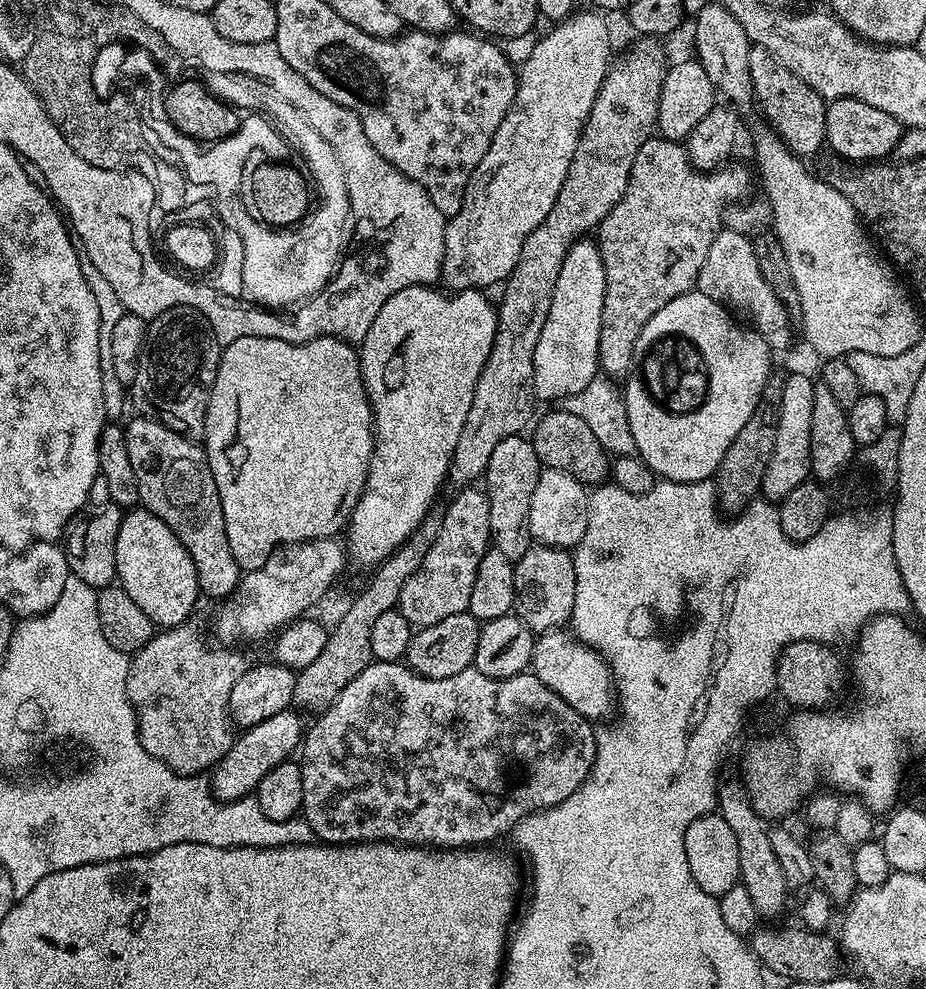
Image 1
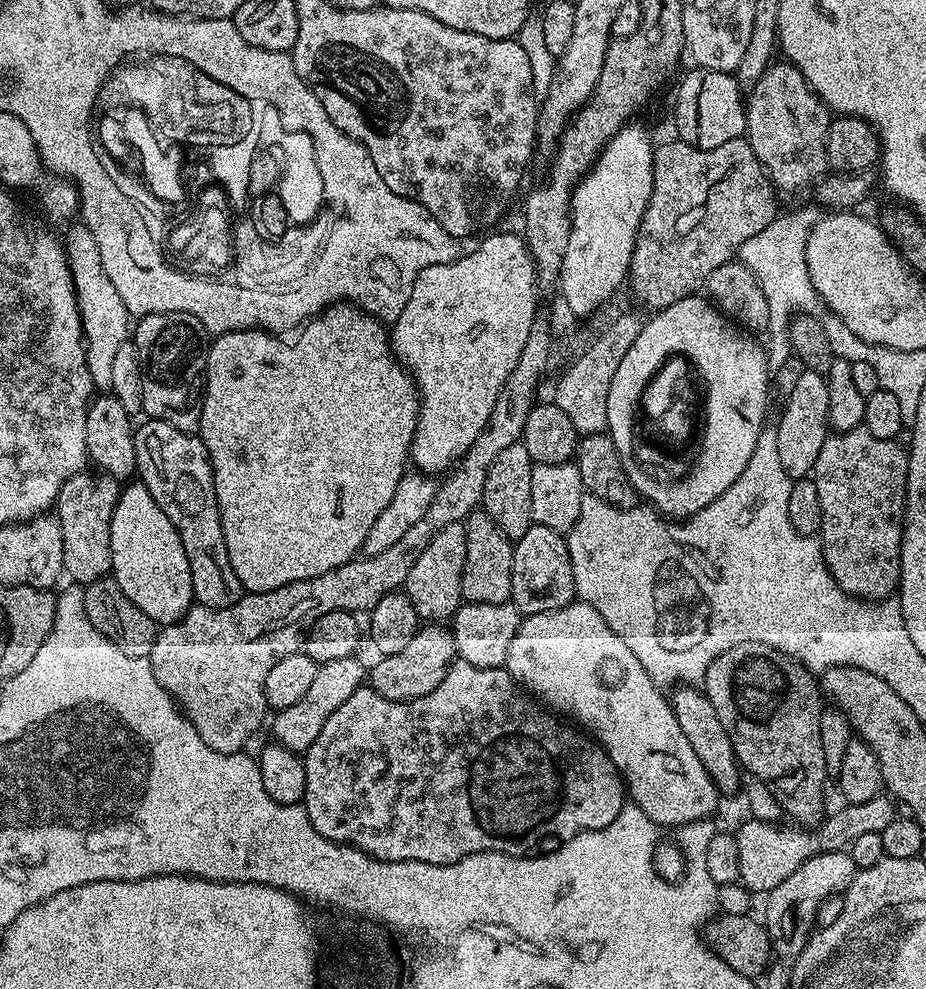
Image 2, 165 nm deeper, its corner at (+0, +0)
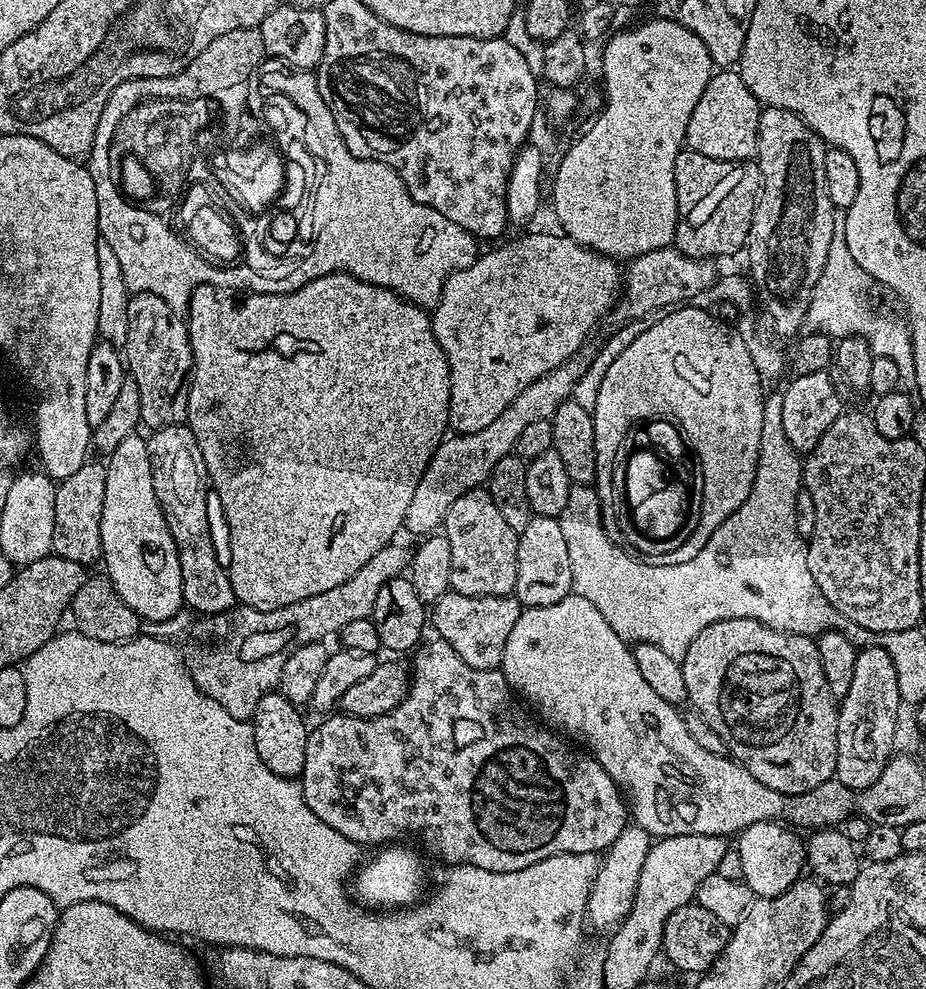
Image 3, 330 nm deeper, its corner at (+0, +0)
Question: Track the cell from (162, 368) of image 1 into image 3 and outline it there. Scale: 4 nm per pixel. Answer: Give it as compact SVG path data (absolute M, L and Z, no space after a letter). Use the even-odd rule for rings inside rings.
M138 292L129 295L122 356L130 378L138 386L138 399L142 401L141 425L155 430L185 423L192 374L192 347L185 317L166 306L158 294Z

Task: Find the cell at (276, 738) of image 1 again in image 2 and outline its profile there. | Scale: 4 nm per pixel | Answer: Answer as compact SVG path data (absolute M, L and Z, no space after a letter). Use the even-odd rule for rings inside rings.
M351 656L319 665L314 683L306 690L306 694L302 694L294 706L281 708L271 717L270 728L272 724L272 732L276 735L273 736L275 743L286 746L291 752L307 752L314 738L322 734L322 726L326 726L330 714L334 714L334 710L338 710L338 706L342 706L342 702L346 702L346 698L350 698L350 694L354 694L354 690L365 683L366 668L358 661L356 656Z

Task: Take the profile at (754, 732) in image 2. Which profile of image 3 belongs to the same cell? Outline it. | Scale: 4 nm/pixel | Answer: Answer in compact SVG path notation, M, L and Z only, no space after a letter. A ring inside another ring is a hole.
M750 618L714 622L690 642L682 657L682 678L686 678L687 703L728 745L732 759L750 770L762 786L797 796L835 777L840 709L837 697L830 694L813 637L779 632Z

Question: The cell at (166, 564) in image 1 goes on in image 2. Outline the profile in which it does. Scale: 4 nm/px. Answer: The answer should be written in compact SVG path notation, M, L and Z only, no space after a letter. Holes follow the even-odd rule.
M128 482L119 489L116 505L110 518L110 554L112 555L111 579L118 582L122 594L142 610L158 626L178 622L193 607L192 583L190 582L190 562L186 558L186 550L182 550L182 542L178 538L178 530L162 514L162 506L150 498L150 490L139 482Z

